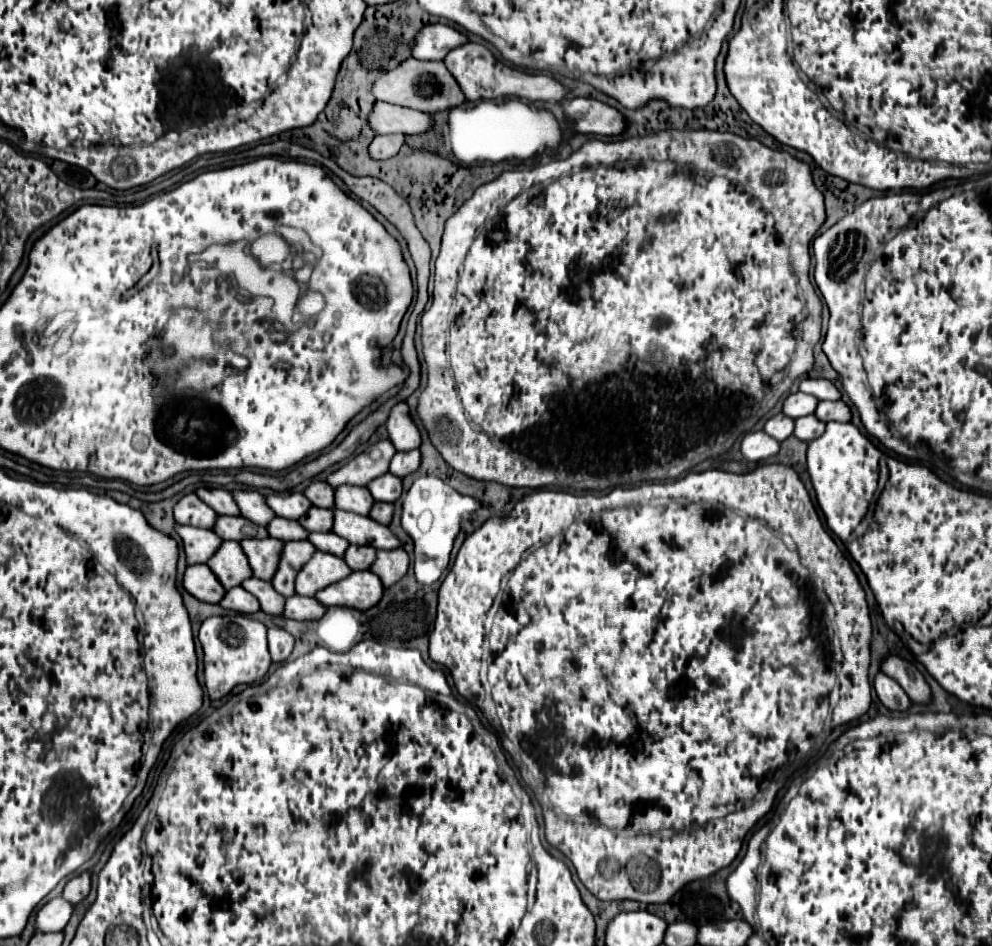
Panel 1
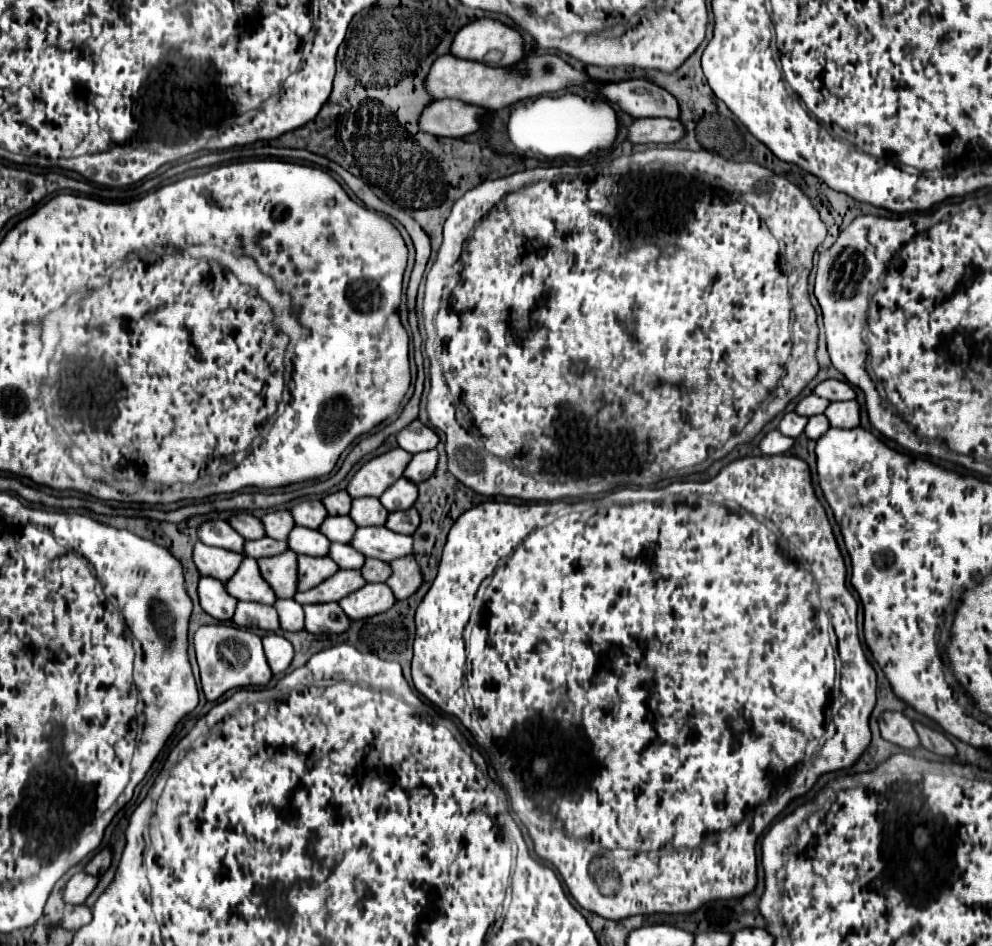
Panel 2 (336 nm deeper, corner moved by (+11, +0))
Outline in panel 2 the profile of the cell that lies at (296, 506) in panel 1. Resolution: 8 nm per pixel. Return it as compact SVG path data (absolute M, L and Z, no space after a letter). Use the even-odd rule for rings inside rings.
M312 499L312 501L302 501L292 509L292 517L296 521L296 525L308 527L308 529L318 529L320 523L328 517L326 507L322 505L320 499Z

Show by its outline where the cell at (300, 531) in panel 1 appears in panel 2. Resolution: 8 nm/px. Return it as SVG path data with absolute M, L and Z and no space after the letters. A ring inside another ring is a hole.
M294 527L288 545L298 555L310 555L310 557L326 557L330 551L330 541L316 529L308 527Z

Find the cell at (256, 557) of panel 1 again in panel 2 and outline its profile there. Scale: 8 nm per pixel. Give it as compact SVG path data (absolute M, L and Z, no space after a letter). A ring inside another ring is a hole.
M286 551L276 557L260 559L260 573L280 599L292 599L296 595L296 559L294 551Z

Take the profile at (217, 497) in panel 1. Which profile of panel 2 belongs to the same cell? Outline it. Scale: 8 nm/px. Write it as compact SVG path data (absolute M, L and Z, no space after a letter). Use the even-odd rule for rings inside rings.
M238 513L230 519L230 525L232 529L236 529L244 539L252 541L252 539L262 539L266 537L266 531L264 531L264 525L260 519L256 519L254 515L250 513Z

